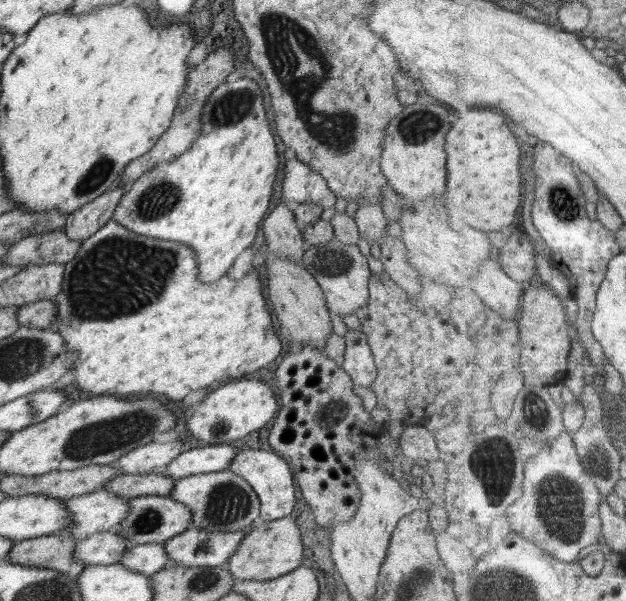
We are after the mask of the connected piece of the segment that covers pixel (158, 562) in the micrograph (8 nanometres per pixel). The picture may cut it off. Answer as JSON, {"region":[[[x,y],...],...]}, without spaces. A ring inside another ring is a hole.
{"region":[[[145,543],[129,547],[119,557],[119,564],[131,571],[151,577],[159,570],[171,565],[171,559],[165,552],[165,545],[161,543]]]}

